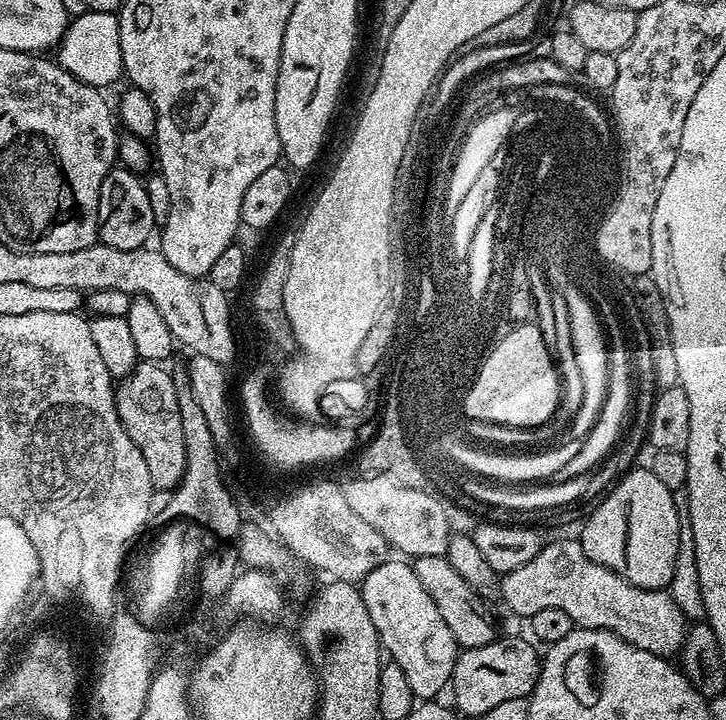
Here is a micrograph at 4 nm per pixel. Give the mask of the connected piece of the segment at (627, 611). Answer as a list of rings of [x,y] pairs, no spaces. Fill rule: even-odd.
[[[579,539],[552,540],[543,545],[526,566],[503,573],[498,596],[516,616],[531,618],[550,606],[570,614],[573,625],[612,632],[618,638],[655,656],[672,658],[684,646],[686,617],[666,590],[639,588],[606,566],[594,562],[582,550]]]

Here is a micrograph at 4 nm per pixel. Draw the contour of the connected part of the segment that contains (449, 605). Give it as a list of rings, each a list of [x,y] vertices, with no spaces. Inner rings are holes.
[[[418,556],[411,561],[411,566],[414,574],[418,574],[418,582],[422,582],[426,594],[434,598],[438,614],[442,614],[446,626],[450,626],[450,634],[454,634],[461,649],[486,646],[491,640],[497,639],[496,620],[488,609],[489,601],[479,596],[466,578],[461,578],[458,570],[450,566],[447,556]]]

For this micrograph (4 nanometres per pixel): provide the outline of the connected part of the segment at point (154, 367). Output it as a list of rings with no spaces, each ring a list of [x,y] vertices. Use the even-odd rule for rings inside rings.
[[[140,362],[130,375],[115,385],[118,418],[130,434],[134,446],[146,458],[146,470],[150,470],[153,489],[172,490],[183,478],[186,466],[186,448],[183,446],[181,415],[175,378],[160,362]]]

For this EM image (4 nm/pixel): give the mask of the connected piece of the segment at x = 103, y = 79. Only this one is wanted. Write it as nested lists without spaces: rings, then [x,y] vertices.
[[[81,11],[81,16],[69,23],[66,34],[58,45],[58,62],[74,78],[86,82],[92,88],[108,90],[108,87],[124,76],[124,55],[120,41],[120,18],[116,12]]]

